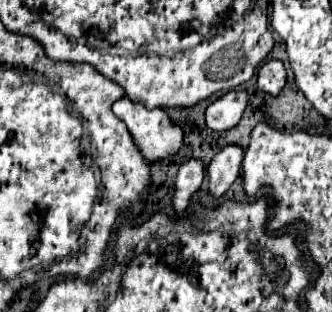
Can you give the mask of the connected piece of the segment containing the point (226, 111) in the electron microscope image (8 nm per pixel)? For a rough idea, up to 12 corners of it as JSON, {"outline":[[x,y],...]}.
{"outline":[[230,90],[206,108],[206,124],[218,132],[240,122],[246,90]]}

